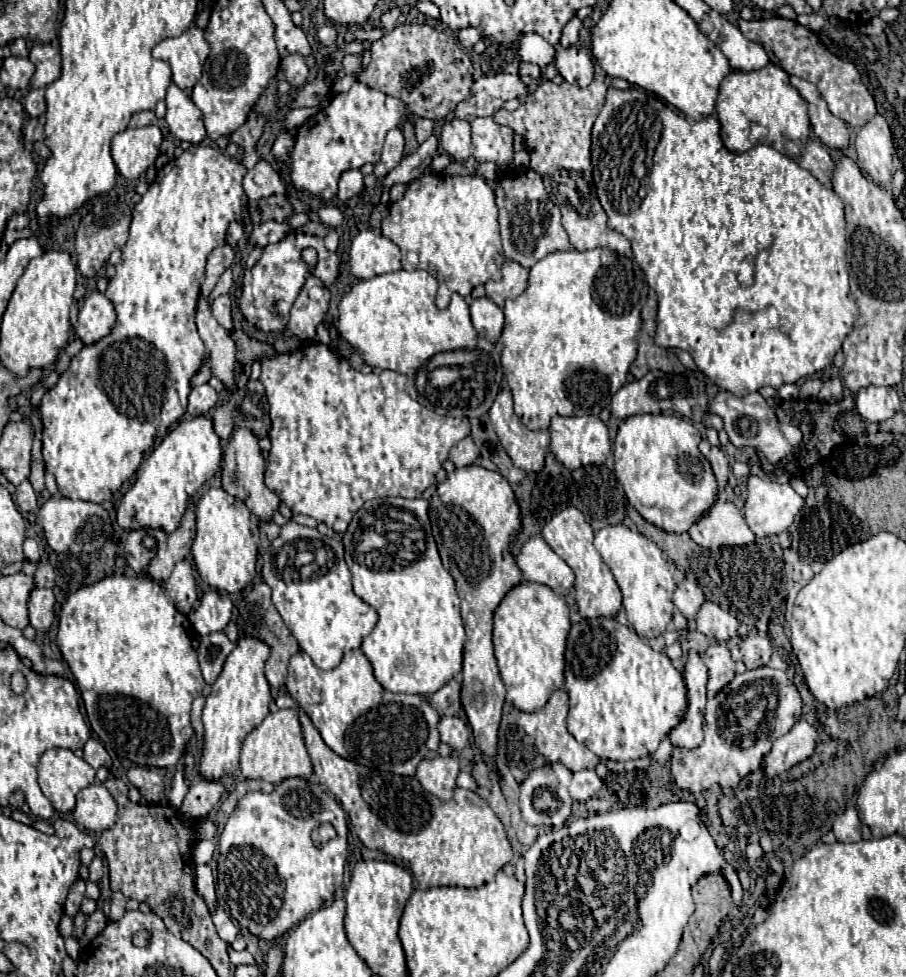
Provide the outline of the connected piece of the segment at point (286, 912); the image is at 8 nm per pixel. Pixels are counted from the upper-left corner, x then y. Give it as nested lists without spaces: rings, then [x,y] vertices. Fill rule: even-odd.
[[[285,779],[273,793],[247,793],[231,813],[221,837],[219,837],[219,875],[217,893],[227,903],[231,917],[255,937],[265,941],[277,941],[291,927],[299,925],[307,915],[333,901],[335,889],[343,883],[343,869],[347,861],[347,813],[341,803],[327,793],[321,785],[307,779]],[[331,821],[337,827],[337,839],[317,849],[311,841],[315,825]]]

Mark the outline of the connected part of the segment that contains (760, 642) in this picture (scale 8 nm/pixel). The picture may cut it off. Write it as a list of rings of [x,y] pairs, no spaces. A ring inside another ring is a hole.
[[[749,633],[743,643],[741,643],[741,653],[743,653],[743,663],[747,665],[747,669],[757,669],[769,663],[771,657],[771,639],[769,637],[761,637],[757,633]]]

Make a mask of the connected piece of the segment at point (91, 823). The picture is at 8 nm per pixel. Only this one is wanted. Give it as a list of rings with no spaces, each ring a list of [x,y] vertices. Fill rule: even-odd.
[[[95,781],[79,791],[73,815],[79,827],[93,833],[101,833],[115,825],[117,803],[111,797],[111,793],[101,783]]]

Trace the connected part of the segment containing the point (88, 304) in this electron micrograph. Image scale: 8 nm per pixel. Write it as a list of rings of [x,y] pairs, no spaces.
[[[93,291],[79,309],[79,323],[75,325],[75,333],[85,345],[93,345],[105,335],[109,335],[113,325],[115,325],[113,303],[103,293]]]

